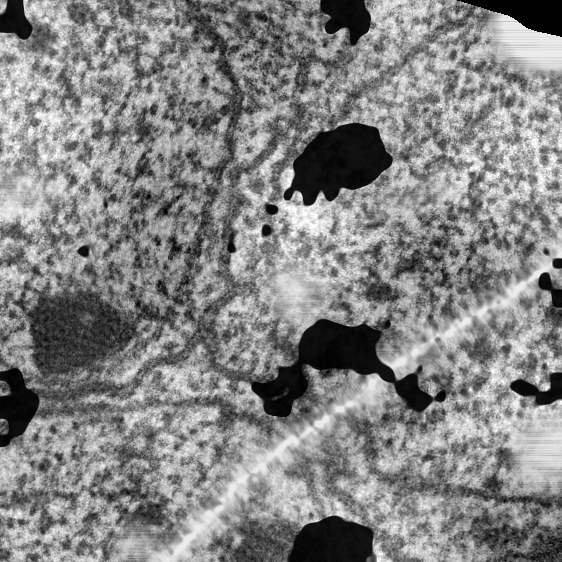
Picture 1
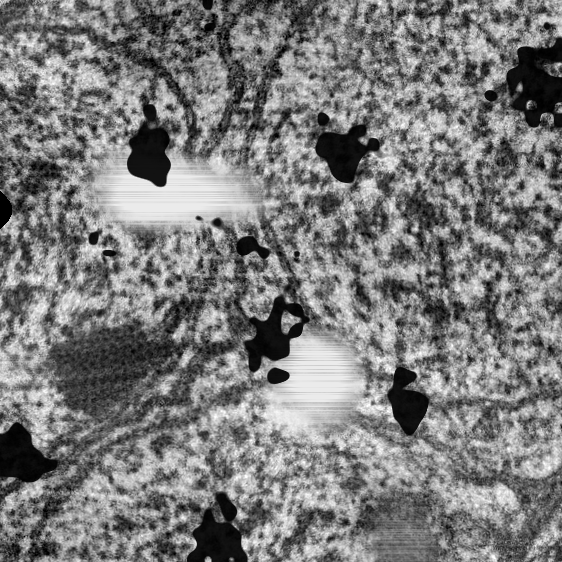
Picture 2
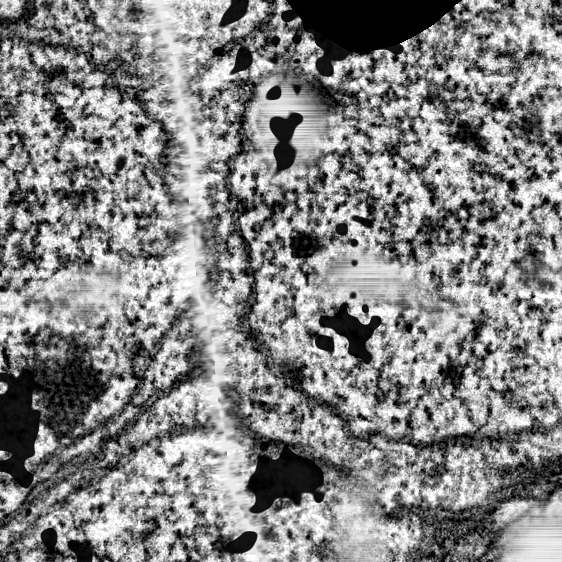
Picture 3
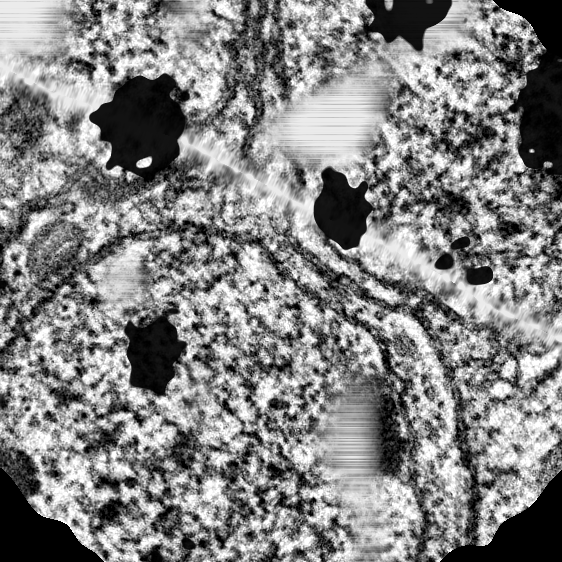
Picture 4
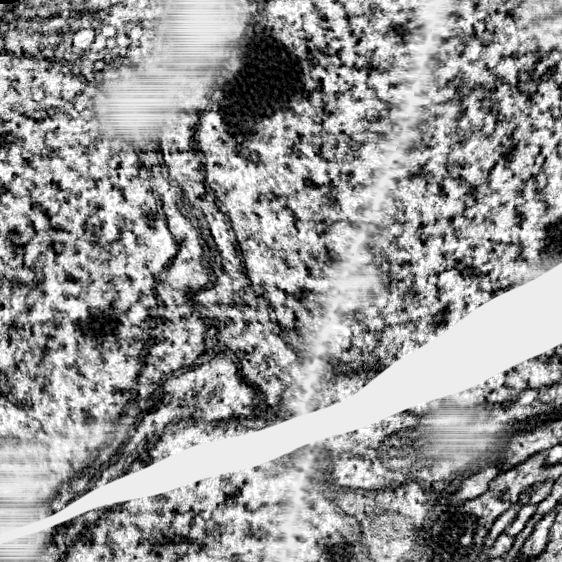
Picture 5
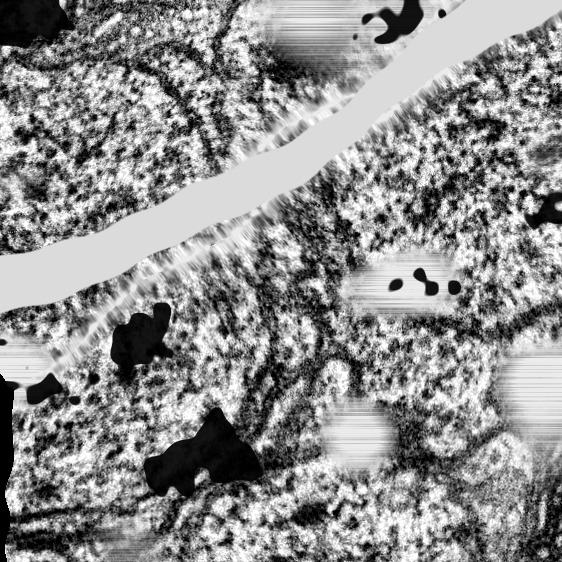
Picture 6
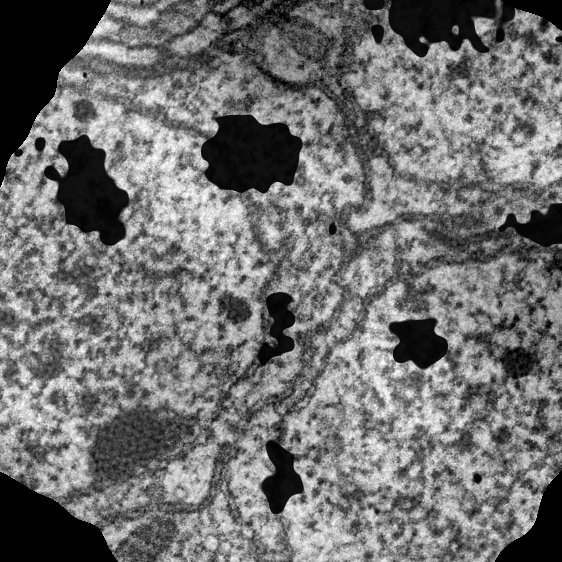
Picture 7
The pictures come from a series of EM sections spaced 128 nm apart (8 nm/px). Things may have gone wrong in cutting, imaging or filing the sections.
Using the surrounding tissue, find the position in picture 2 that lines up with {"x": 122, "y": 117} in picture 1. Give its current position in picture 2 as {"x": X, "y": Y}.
{"x": 83, "y": 154}

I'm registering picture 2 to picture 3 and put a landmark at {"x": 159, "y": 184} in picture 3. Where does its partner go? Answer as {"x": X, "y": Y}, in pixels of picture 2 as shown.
{"x": 178, "y": 150}

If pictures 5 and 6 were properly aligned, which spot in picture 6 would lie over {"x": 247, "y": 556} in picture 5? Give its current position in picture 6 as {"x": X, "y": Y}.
{"x": 379, "y": 527}

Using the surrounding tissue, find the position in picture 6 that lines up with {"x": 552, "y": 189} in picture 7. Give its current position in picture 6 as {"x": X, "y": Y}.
{"x": 201, "y": 533}

